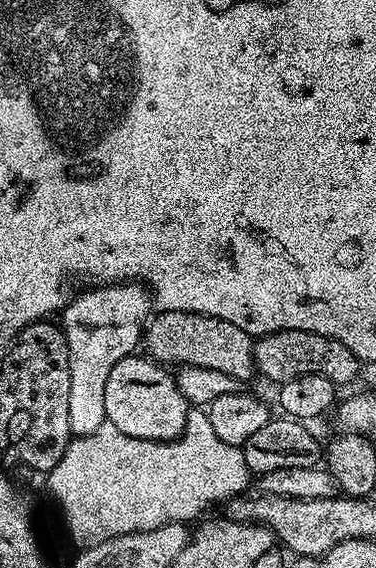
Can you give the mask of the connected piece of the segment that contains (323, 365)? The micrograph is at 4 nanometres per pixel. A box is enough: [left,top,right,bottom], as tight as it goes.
[254,330,360,387]

